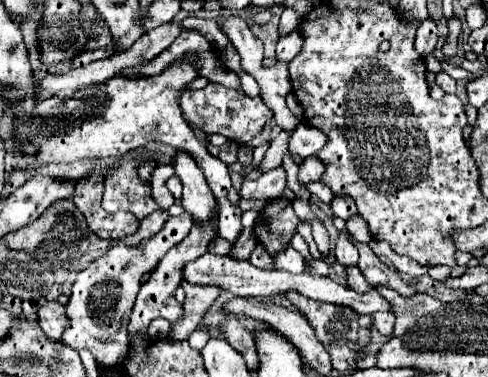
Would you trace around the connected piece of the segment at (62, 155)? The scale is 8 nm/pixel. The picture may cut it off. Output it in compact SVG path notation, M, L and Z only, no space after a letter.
M181 59L167 67L161 75L131 81L127 77L113 77L105 87L95 89L93 93L77 91L73 97L51 97L37 103L31 121L21 125L17 131L19 149L35 155L35 169L49 163L71 163L77 159L95 159L95 157L111 157L123 155L131 149L143 147L149 141L161 141L173 145L175 149L189 151L197 165L205 171L205 179L219 199L221 205L221 223L219 235L229 239L231 243L237 239L237 233L243 229L241 225L241 209L233 207L227 199L227 191L231 189L231 177L227 165L209 155L203 143L193 135L191 127L185 123L179 109L179 95L185 91L185 85L197 77L191 59Z

